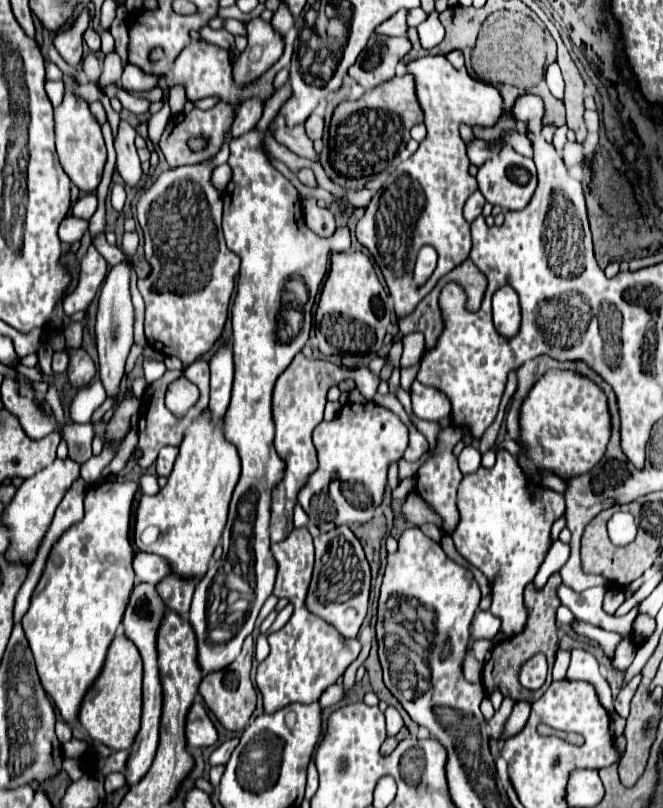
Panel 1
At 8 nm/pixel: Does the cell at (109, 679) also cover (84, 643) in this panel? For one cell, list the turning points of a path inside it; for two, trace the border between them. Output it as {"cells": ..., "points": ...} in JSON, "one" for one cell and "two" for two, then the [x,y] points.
{"cells":"two","points":[[81,707],[88,690],[91,690],[91,687],[95,685],[96,680],[100,677],[100,672],[104,669],[108,650],[114,638]]}

